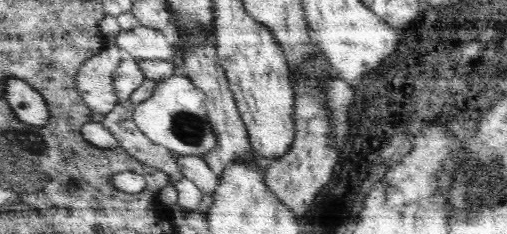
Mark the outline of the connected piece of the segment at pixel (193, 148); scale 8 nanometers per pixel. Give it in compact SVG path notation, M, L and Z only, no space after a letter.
M175 75L157 82L158 86L146 102L136 104L132 120L156 145L177 153L203 159L217 146L217 137L210 126L205 94L187 76Z

